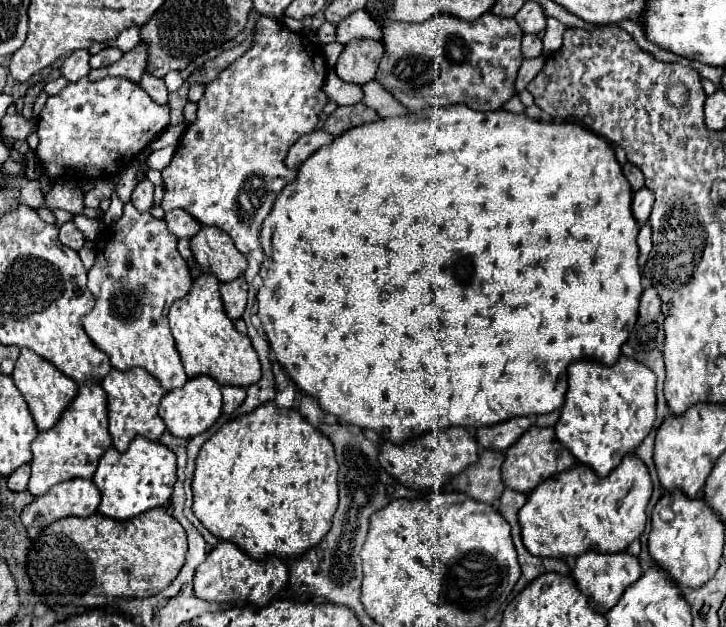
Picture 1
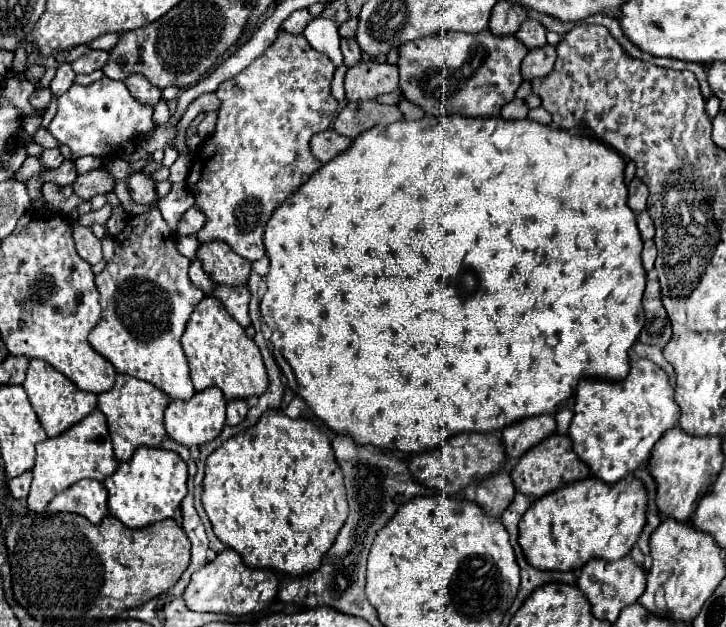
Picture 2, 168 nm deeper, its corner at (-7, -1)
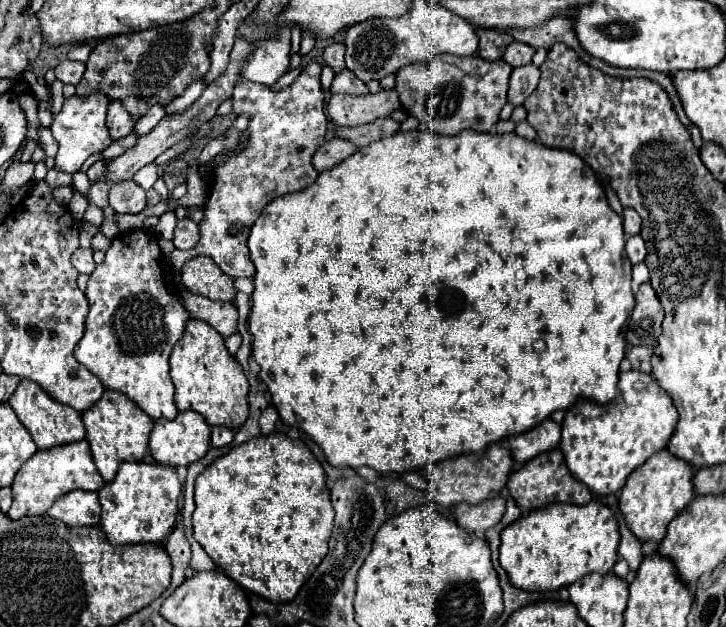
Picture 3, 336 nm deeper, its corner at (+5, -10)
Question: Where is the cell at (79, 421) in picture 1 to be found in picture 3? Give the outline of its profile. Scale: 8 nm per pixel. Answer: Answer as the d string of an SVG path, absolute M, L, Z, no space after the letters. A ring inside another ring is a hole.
M76 440L72 444L60 444L48 450L38 450L32 458L28 458L22 468L18 470L14 482L12 482L12 508L8 516L12 520L18 520L22 516L40 516L44 514L52 502L70 490L100 490L104 486L104 480L100 472L94 466L90 444L86 440Z

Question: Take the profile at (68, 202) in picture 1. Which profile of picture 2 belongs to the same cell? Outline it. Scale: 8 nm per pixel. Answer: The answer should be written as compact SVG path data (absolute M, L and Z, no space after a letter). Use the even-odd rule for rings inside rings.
M94 169L94 171L88 171L84 175L78 175L76 181L74 181L74 193L76 197L88 201L92 199L94 195L104 195L104 193L114 193L114 183L116 179L104 169Z

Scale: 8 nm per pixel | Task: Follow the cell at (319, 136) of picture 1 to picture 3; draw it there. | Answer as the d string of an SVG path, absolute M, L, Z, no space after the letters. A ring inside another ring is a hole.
M332 138L332 140L326 140L318 150L316 154L312 156L312 164L318 172L324 172L336 164L340 164L342 160L346 160L350 154L356 152L356 146L350 144L348 140L342 140L342 138Z

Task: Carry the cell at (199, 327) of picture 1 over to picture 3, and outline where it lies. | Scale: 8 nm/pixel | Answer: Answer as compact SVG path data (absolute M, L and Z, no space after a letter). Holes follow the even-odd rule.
M190 318L186 322L184 336L174 344L174 350L170 354L170 376L172 376L174 386L176 386L174 402L176 402L178 410L194 410L194 412L202 414L210 426L238 428L248 418L248 390L250 390L250 384L248 384L246 374L244 374L244 368L228 352L228 348L224 346L224 338L212 326L204 324L202 320Z

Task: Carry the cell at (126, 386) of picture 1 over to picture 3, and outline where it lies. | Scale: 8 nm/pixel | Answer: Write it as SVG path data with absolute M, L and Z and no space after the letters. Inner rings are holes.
M104 390L102 398L92 408L82 412L82 420L86 426L86 440L90 442L94 464L106 482L114 480L118 464L122 460L140 462L148 452L148 436L154 422L146 412L142 412L140 406L136 406L122 392Z

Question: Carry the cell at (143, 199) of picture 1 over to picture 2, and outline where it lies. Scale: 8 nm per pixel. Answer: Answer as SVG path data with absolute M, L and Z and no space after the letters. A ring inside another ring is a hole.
M134 173L130 179L128 179L128 189L130 189L130 195L136 203L140 205L146 205L150 201L156 199L156 189L154 189L154 181L142 173Z

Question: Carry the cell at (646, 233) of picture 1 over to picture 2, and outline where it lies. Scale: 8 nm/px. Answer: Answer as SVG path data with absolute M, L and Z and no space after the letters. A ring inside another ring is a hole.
M653 240L644 243L642 259L644 259L644 269L646 269L646 271L652 271L652 269L654 269L654 259L656 259L656 245L654 245Z

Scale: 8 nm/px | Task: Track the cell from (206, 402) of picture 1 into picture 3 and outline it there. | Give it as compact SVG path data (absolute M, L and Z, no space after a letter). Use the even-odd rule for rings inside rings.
M178 412L174 420L158 418L150 432L150 452L152 456L166 466L188 466L190 462L200 460L210 448L210 426L198 412Z

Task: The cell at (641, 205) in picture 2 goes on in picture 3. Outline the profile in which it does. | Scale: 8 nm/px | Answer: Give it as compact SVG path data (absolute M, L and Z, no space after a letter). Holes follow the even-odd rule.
M624 208L624 232L628 236L640 232L640 216L636 216L634 208Z

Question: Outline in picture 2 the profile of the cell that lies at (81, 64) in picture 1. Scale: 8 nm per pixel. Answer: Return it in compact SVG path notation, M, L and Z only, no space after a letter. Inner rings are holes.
M62 63L62 65L58 67L56 77L54 77L52 83L50 83L52 95L60 97L68 87L72 87L72 81L74 81L74 71L72 71L72 67L70 67L68 63Z

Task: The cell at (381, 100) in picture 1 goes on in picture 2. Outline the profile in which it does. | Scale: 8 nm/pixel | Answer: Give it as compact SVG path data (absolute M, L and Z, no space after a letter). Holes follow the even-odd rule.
M402 99L402 103L398 107L404 113L404 119L408 119L408 121L414 121L414 119L422 119L424 117L424 111L420 107L416 107L414 103L406 101L406 99Z

